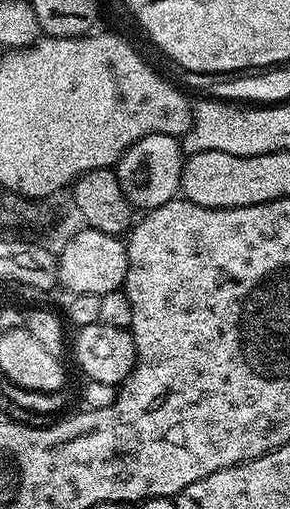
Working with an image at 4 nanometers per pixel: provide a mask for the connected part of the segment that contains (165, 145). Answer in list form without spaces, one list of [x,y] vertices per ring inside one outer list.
[[[153,133],[144,135],[144,139],[132,143],[132,147],[123,151],[122,158],[116,166],[118,182],[131,206],[135,210],[149,211],[175,200],[182,187],[180,175],[183,160],[184,154],[179,138],[172,135]]]

